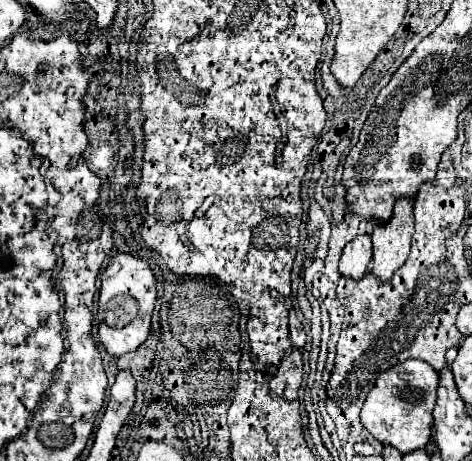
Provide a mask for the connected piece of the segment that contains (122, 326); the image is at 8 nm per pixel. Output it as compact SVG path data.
M117 253L109 259L107 269L101 273L101 295L97 309L99 339L109 355L120 357L135 351L147 339L155 295L155 275L147 261L129 253Z

